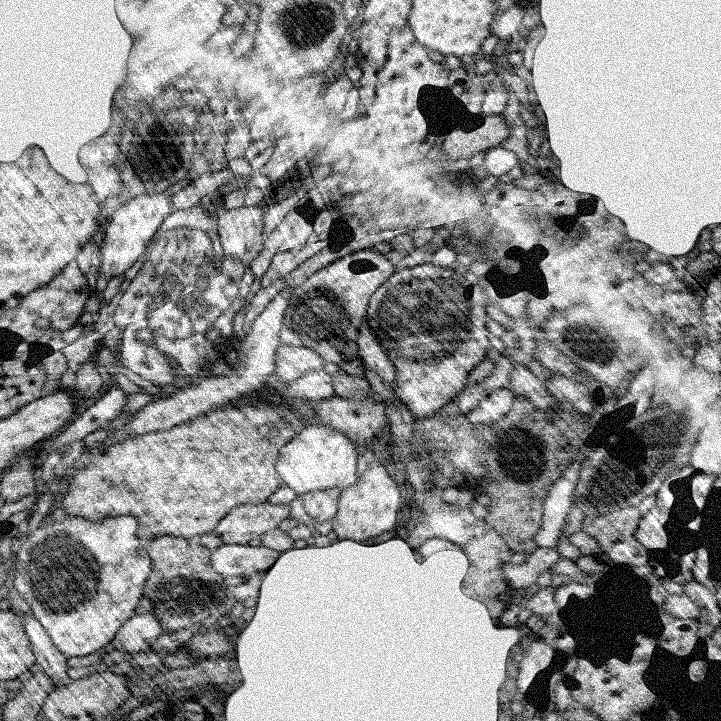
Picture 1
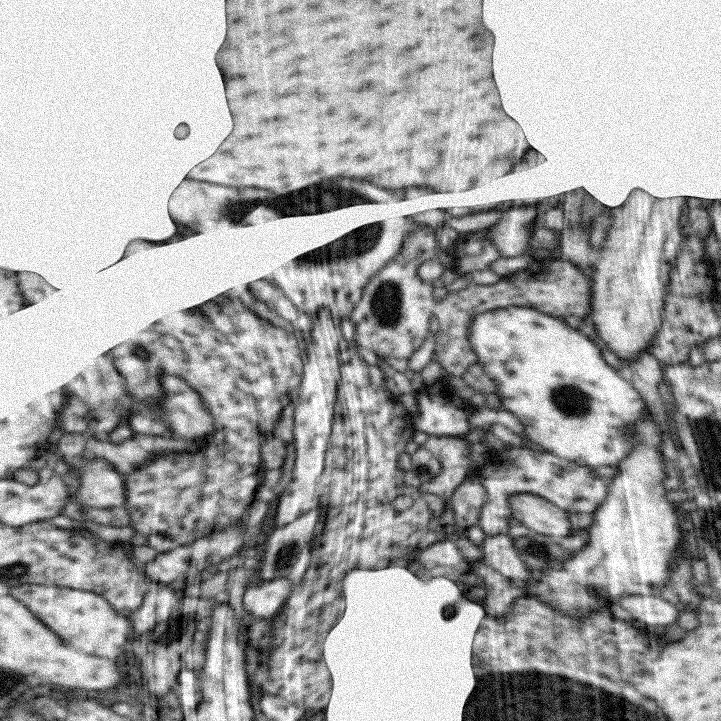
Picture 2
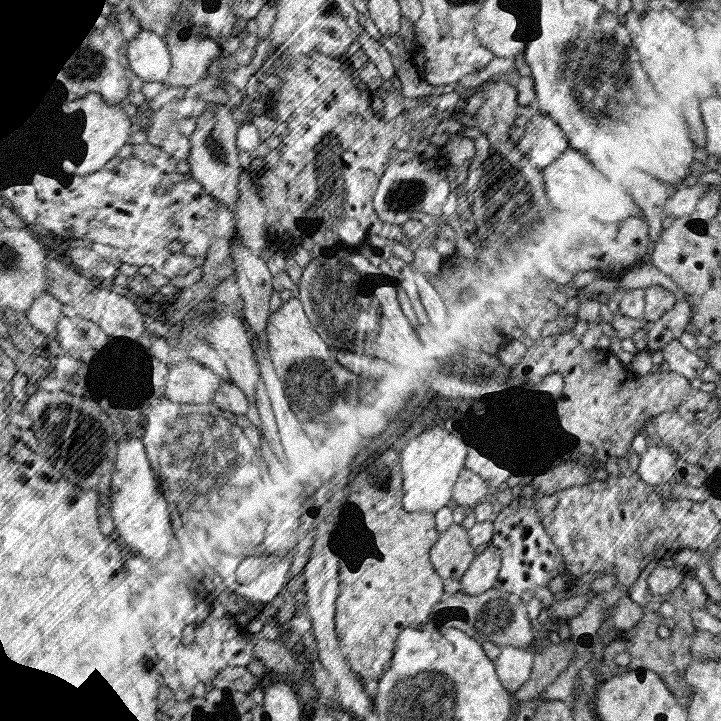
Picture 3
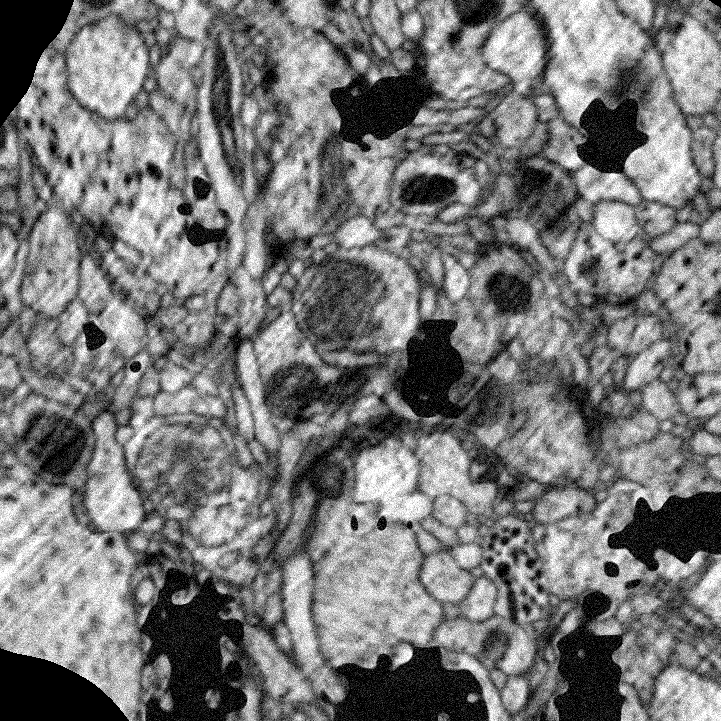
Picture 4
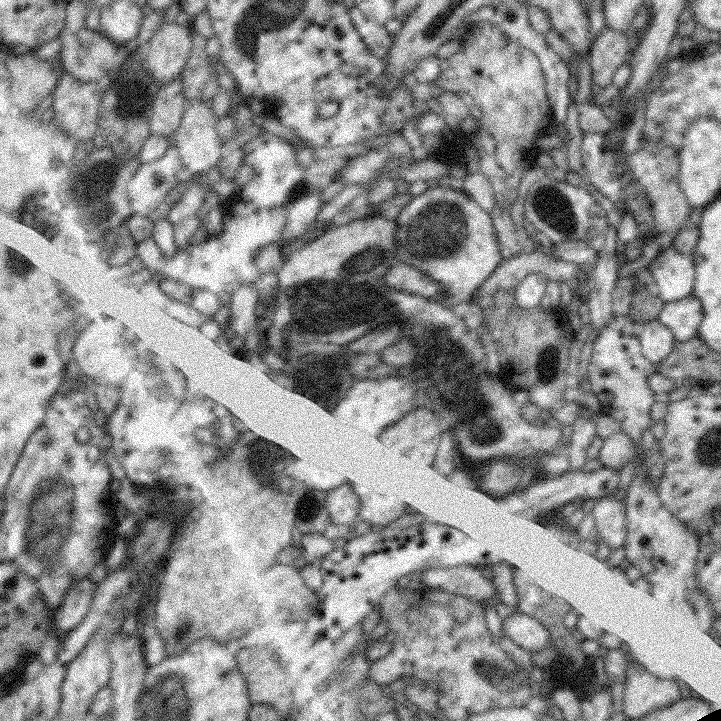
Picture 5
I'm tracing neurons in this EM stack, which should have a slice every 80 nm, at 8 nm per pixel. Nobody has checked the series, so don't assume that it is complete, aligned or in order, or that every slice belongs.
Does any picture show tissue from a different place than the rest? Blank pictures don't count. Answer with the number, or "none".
2

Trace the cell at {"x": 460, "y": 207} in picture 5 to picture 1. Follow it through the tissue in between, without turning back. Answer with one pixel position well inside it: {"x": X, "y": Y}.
{"x": 427, "y": 320}

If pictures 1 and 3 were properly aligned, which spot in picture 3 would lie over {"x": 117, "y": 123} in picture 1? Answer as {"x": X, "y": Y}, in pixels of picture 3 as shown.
{"x": 40, "y": 472}

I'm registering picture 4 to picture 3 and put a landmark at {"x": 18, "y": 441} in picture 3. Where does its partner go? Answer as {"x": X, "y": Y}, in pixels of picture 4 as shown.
{"x": 0, "y": 446}

